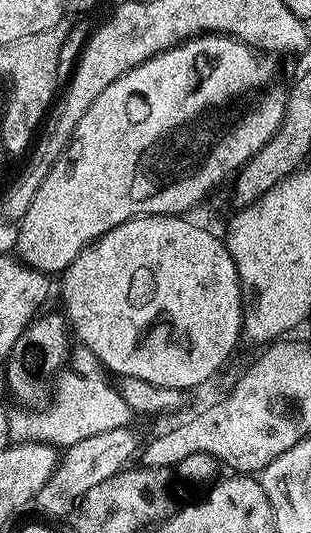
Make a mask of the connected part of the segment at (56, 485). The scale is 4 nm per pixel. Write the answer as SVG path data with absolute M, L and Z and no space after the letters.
M132 426L111 429L108 433L98 433L95 437L87 437L75 445L64 448L60 456L57 470L49 479L49 484L41 490L39 503L42 503L53 515L65 515L74 510L87 489L99 485L99 481L107 481L107 477L118 475L130 466L129 458L138 454L143 439L133 432Z

